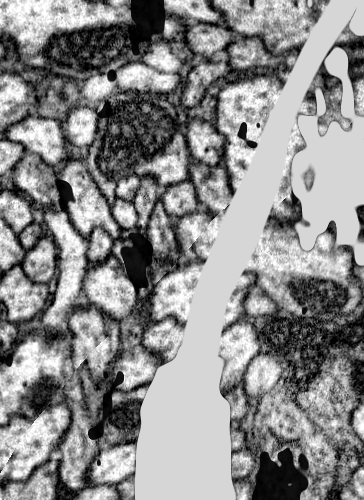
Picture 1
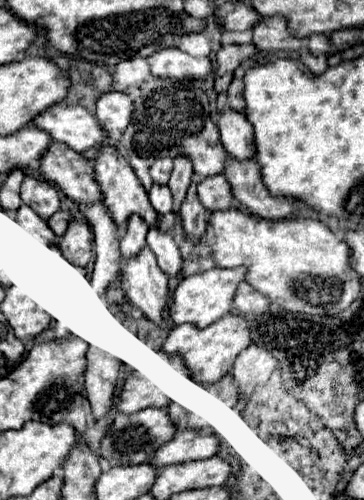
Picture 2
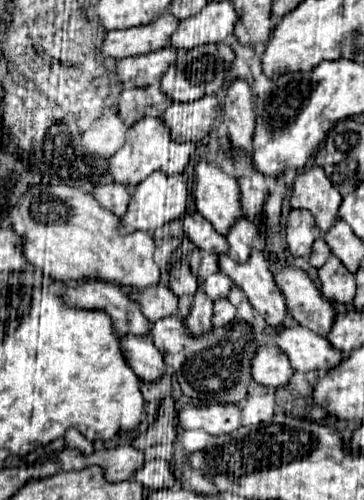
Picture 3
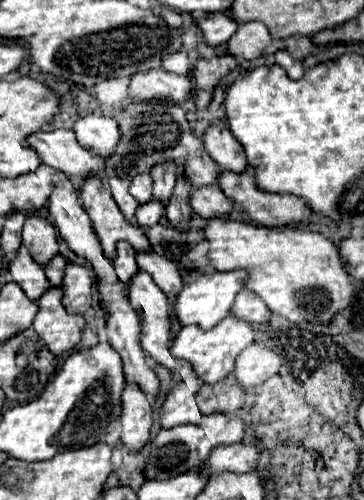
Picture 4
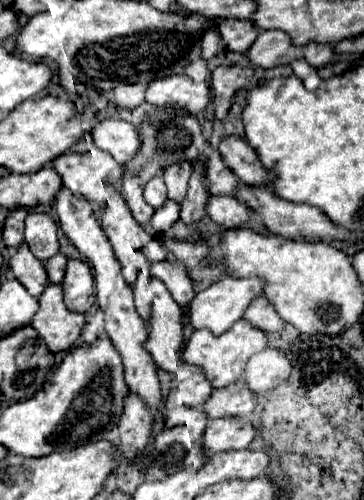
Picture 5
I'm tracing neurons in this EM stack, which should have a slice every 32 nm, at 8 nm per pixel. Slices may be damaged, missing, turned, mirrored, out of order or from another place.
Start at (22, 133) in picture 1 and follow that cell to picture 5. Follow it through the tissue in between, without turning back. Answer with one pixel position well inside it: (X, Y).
(81, 173)

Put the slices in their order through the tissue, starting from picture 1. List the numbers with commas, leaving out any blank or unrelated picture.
1, 2, 3, 4, 5

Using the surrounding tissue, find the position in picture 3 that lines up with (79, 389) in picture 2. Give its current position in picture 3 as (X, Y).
(262, 114)

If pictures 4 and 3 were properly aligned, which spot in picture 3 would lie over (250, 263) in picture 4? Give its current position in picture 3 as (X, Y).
(111, 241)

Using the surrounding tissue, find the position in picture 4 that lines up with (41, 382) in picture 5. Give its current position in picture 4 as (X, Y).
(42, 385)

